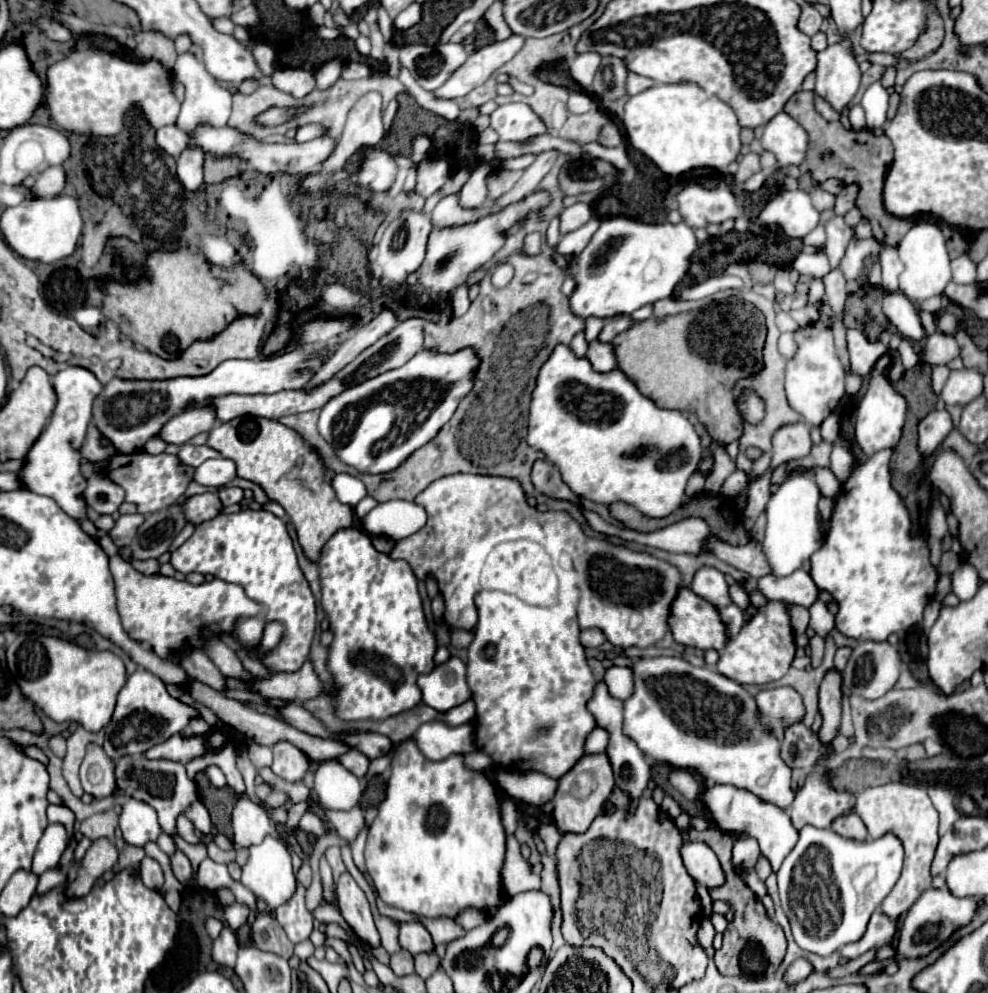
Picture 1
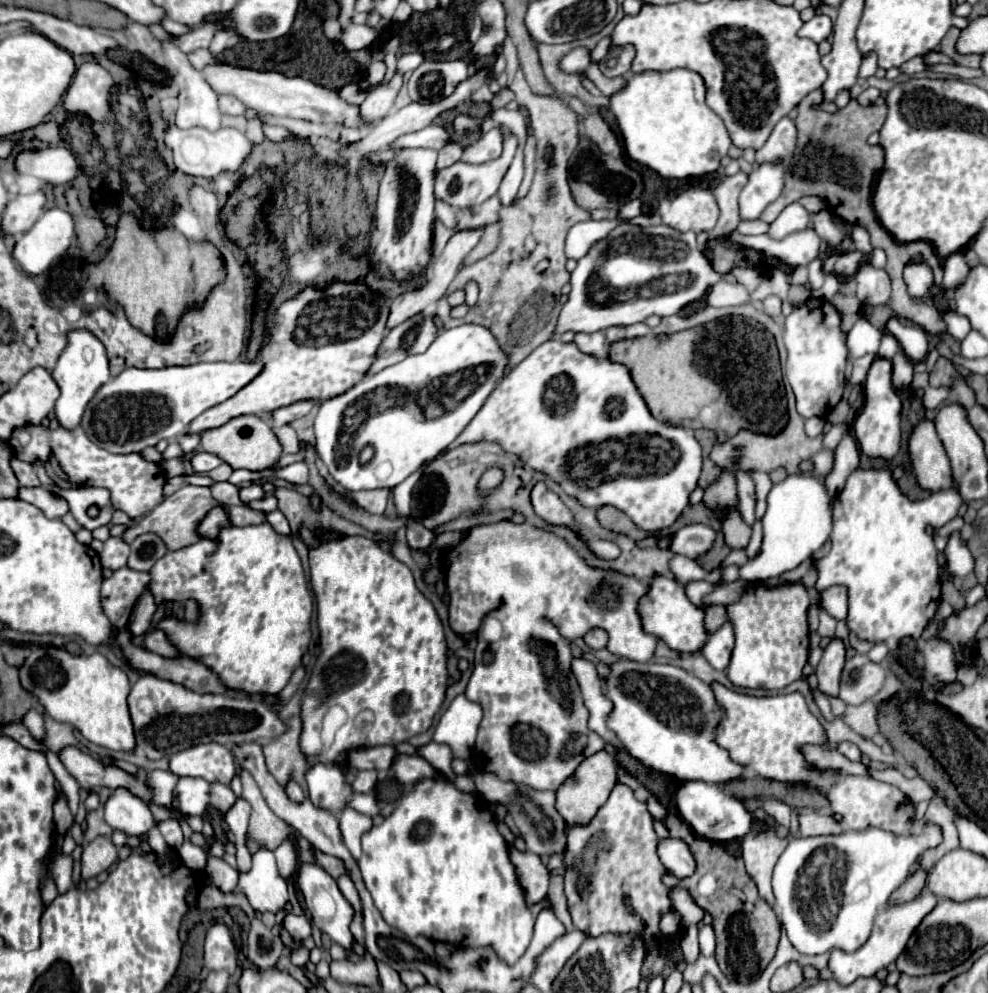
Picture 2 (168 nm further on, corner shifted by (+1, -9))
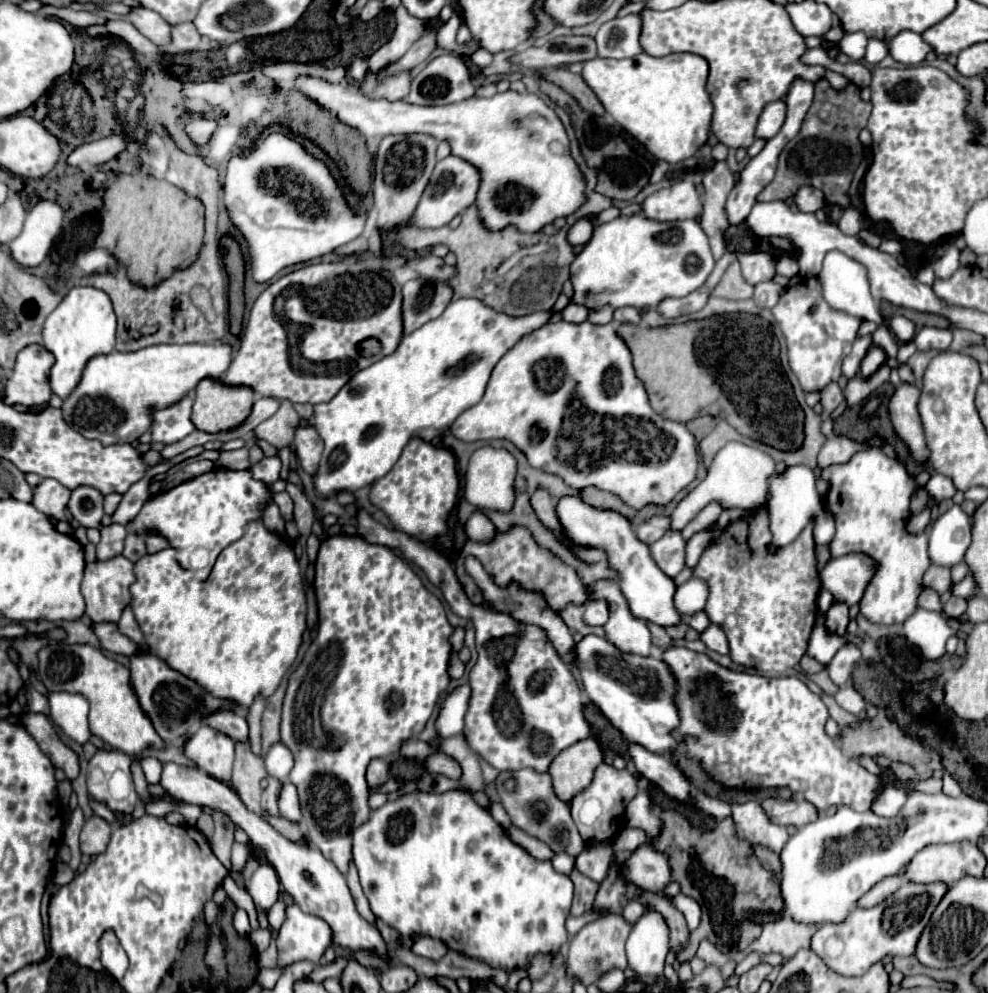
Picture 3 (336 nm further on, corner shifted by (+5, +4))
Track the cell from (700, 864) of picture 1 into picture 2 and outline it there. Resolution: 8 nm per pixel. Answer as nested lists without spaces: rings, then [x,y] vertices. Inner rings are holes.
[[[661,838],[661,844],[657,844],[657,856],[661,864],[679,880],[695,872],[693,854],[689,852],[689,846],[683,840]]]

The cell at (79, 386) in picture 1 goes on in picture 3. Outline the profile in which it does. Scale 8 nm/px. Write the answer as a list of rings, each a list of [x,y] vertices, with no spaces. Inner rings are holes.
[[[75,287],[65,295],[59,307],[45,319],[43,329],[43,347],[55,357],[55,365],[51,369],[51,389],[55,395],[67,399],[79,385],[89,359],[113,351],[115,327],[115,313],[103,291],[93,287]]]

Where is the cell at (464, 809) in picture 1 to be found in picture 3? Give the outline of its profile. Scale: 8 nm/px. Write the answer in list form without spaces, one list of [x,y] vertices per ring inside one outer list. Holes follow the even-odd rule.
[[[453,789],[453,791],[445,791],[445,793],[425,793],[425,791],[413,791],[409,795],[397,797],[395,801],[387,801],[383,807],[375,809],[369,817],[369,821],[365,821],[361,827],[357,827],[353,831],[353,861],[357,865],[359,871],[359,879],[361,879],[361,887],[371,903],[373,913],[383,919],[389,927],[397,929],[403,937],[419,937],[419,935],[429,935],[435,939],[441,939],[449,949],[461,953],[461,955],[469,955],[473,959],[481,959],[485,963],[489,963],[491,967],[507,967],[507,969],[515,969],[515,967],[523,967],[527,963],[529,957],[537,955],[537,953],[555,953],[561,949],[561,945],[565,945],[567,941],[567,929],[565,929],[565,919],[569,915],[569,907],[573,901],[573,883],[567,875],[559,875],[551,861],[537,861],[533,859],[527,851],[523,851],[521,847],[517,847],[505,833],[505,829],[493,821],[491,813],[483,807],[477,805],[477,801],[461,791],[461,789]]]

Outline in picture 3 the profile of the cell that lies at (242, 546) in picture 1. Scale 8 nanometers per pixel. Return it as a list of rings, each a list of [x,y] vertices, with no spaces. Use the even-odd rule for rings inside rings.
[[[249,521],[245,535],[219,553],[205,581],[199,581],[193,571],[181,567],[175,555],[177,549],[167,547],[135,563],[137,581],[131,585],[131,609],[145,633],[145,647],[175,671],[197,679],[213,695],[237,699],[245,709],[257,695],[273,695],[295,661],[305,631],[305,591],[293,547],[261,521]]]

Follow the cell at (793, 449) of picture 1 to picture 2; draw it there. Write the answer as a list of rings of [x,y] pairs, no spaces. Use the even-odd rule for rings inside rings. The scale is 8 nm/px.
[[[823,448],[821,452],[817,452],[813,456],[813,462],[815,462],[815,472],[819,476],[827,476],[831,472],[831,468],[833,468],[833,450]]]

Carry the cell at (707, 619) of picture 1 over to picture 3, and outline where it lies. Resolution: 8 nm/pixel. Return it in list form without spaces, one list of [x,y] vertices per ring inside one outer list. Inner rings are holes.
[[[561,497],[557,503],[557,515],[561,519],[565,533],[575,543],[605,549],[611,567],[619,571],[621,591],[629,601],[631,613],[637,619],[645,619],[661,627],[673,627],[681,623],[681,615],[675,611],[675,605],[673,605],[675,581],[669,579],[657,567],[657,563],[653,563],[653,557],[649,555],[649,547],[637,539],[635,531],[631,529],[631,523],[623,515],[615,511],[601,511],[601,509],[589,507],[579,497]]]

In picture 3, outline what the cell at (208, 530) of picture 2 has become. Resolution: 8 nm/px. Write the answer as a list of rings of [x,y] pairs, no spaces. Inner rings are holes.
[[[219,468],[187,481],[175,489],[153,495],[137,519],[129,523],[137,531],[153,529],[165,535],[171,547],[179,549],[177,559],[185,569],[211,569],[221,549],[245,533],[245,523],[261,519],[261,507],[271,499],[265,483],[251,479],[249,471]]]

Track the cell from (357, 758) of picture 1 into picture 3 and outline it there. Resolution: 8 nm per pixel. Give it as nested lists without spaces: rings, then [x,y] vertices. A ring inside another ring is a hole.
[[[373,759],[373,761],[369,763],[369,767],[367,767],[367,783],[369,783],[371,787],[377,787],[377,785],[385,783],[387,775],[389,775],[389,765],[387,765],[387,761],[383,761],[383,759]]]

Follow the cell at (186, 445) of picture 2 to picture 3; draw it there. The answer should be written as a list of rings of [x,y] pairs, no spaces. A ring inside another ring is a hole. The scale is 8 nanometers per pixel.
[[[181,399],[181,403],[175,403],[173,407],[165,409],[165,411],[155,411],[153,415],[153,425],[151,425],[151,433],[153,433],[153,441],[157,443],[177,443],[181,439],[185,439],[191,431],[195,431],[193,423],[191,423],[191,405],[193,399]]]

